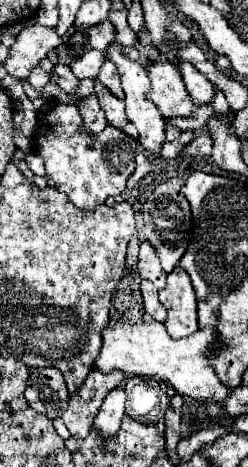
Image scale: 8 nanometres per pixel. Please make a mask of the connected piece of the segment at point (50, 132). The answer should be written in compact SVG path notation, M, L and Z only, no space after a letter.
M53 102L41 114L33 148L43 158L47 176L55 180L55 188L65 192L77 208L85 210L95 210L109 196L121 194L135 170L137 140L113 126L107 126L99 136L91 136L83 126L77 106L67 102Z

